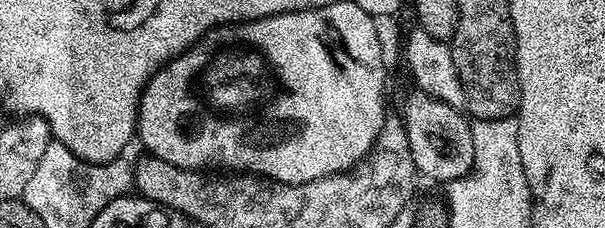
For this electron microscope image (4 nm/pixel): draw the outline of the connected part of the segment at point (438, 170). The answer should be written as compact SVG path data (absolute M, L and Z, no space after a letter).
M419 90L404 104L402 119L408 129L410 154L421 177L447 182L462 178L472 170L474 142L471 123L459 108L451 108L446 102L435 100Z

